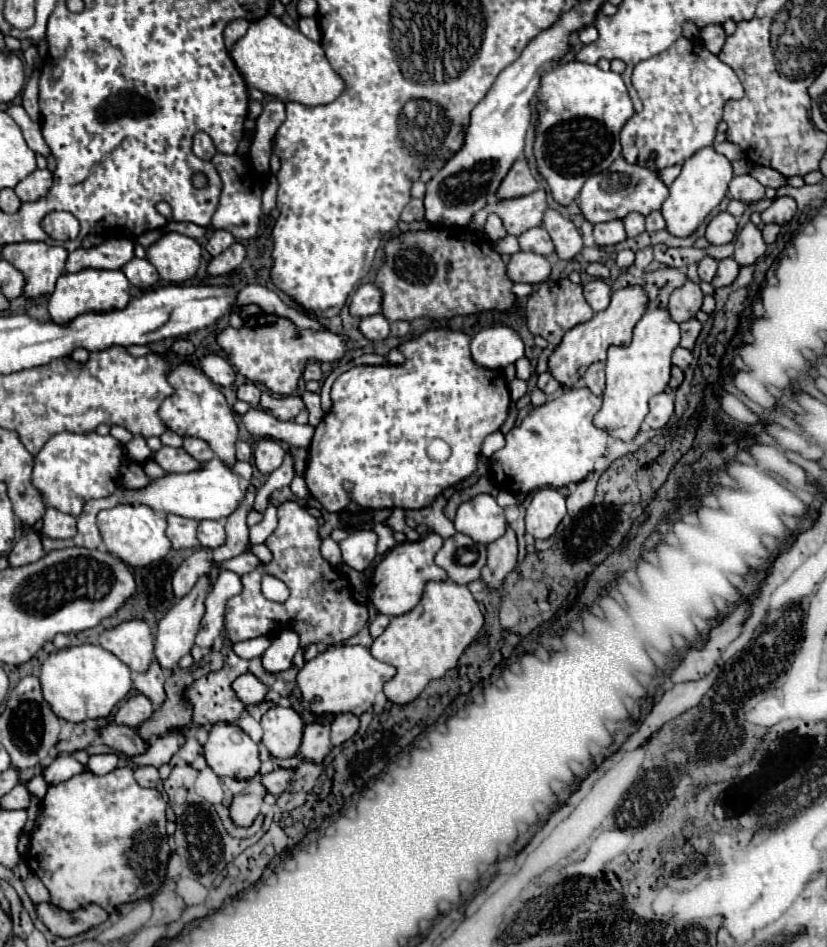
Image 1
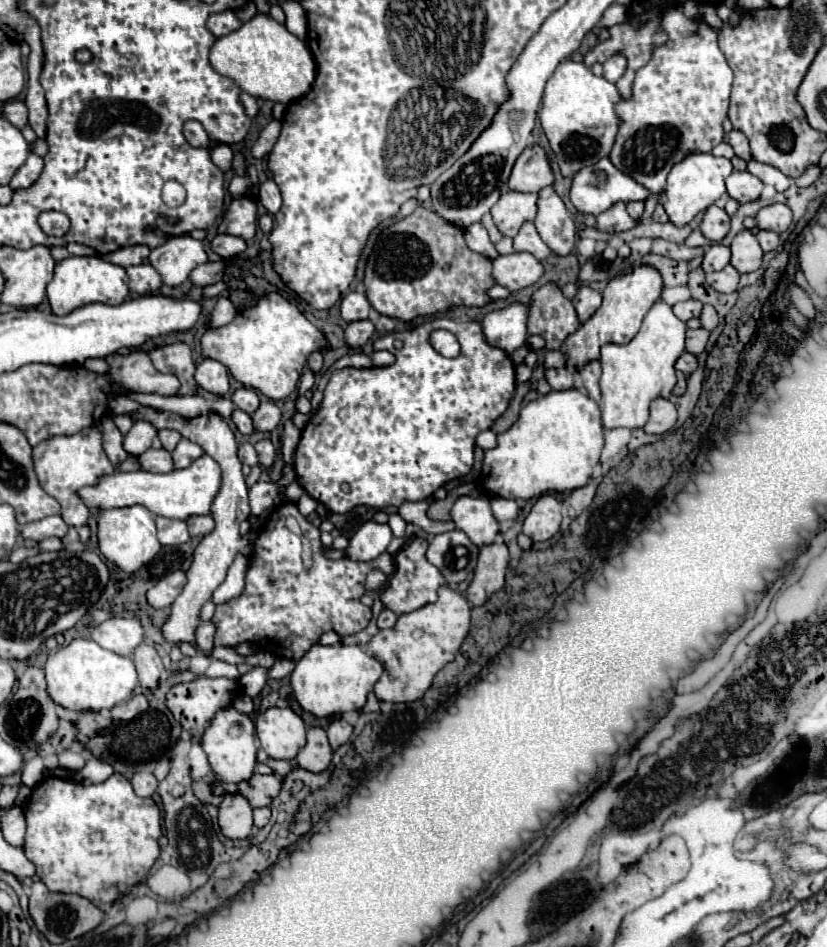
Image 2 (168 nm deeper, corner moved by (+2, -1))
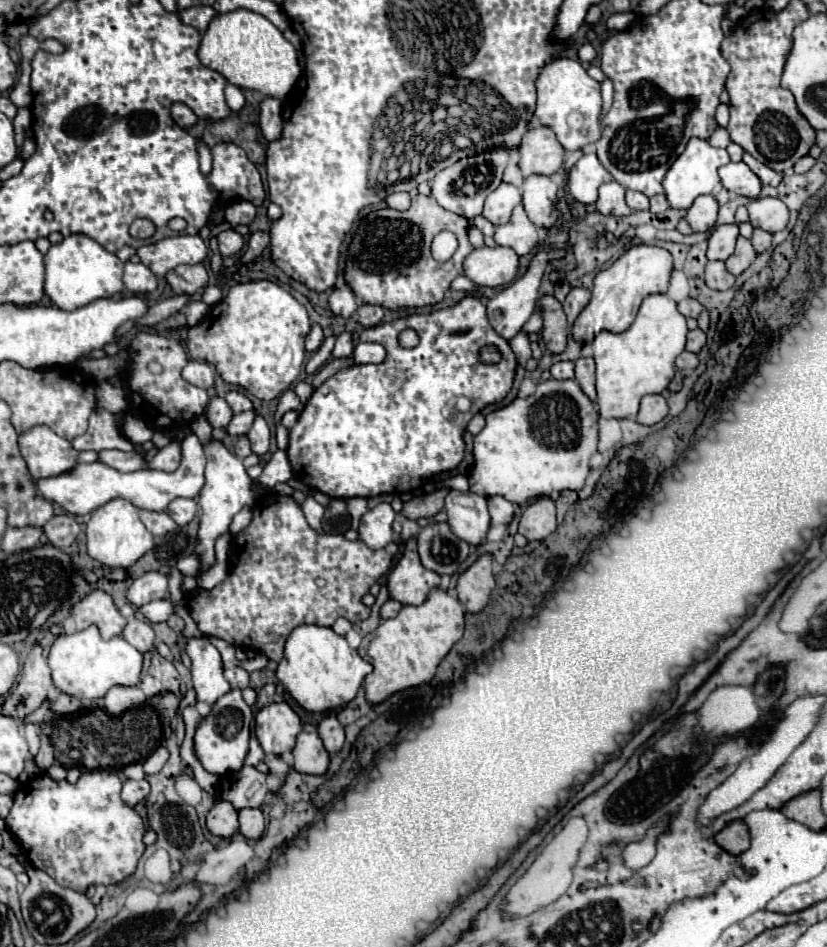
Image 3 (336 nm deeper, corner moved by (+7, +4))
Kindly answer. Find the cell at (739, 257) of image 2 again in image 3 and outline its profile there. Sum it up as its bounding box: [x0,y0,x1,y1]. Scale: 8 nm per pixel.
[726,236,756,276]

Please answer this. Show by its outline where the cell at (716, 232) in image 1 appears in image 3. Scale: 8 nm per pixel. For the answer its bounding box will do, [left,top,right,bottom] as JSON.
[686,196,718,232]

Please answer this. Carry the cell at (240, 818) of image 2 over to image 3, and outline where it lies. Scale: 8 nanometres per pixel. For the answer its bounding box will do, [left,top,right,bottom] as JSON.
[206,798,240,838]

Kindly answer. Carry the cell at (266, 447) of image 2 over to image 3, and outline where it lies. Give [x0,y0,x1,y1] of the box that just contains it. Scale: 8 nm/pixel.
[248,416,270,456]

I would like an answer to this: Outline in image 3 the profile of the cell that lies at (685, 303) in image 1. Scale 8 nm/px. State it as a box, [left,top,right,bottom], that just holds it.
[678,298,704,318]

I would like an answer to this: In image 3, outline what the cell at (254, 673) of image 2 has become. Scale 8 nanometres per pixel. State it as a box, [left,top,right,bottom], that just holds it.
[194,688,252,776]

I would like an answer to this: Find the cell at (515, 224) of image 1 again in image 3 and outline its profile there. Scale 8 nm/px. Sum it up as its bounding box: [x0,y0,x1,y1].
[482,184,522,226]

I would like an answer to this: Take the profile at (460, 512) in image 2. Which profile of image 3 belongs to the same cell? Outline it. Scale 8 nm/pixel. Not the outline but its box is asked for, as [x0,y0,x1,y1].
[446,490,490,544]

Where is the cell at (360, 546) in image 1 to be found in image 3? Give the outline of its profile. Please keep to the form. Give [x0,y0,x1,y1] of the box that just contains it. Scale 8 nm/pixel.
[358,504,396,550]

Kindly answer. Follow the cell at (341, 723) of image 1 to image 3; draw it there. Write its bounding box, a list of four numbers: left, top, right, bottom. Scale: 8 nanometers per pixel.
[318,716,344,754]

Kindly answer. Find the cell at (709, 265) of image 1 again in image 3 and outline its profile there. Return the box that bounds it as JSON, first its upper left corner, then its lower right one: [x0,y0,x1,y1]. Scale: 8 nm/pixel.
[706,226,738,260]

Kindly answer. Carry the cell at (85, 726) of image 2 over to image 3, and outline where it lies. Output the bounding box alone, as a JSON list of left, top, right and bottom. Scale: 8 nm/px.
[52,694,82,716]

